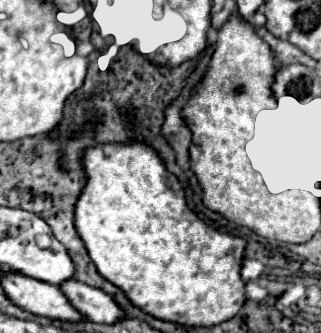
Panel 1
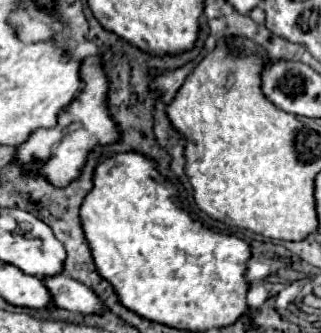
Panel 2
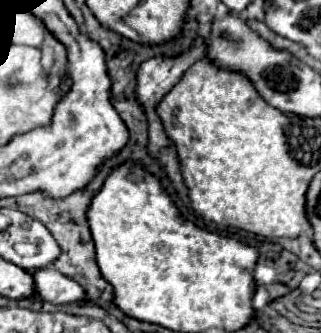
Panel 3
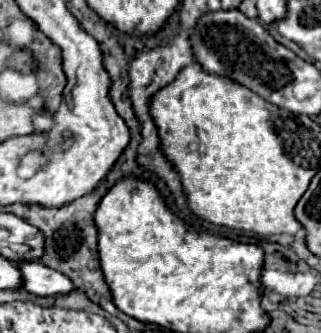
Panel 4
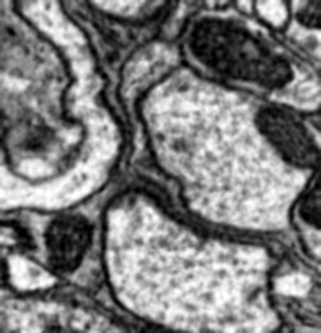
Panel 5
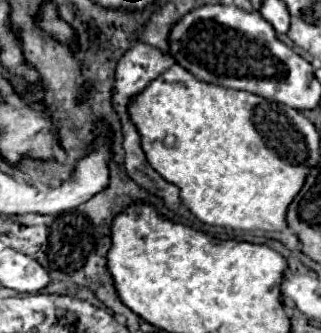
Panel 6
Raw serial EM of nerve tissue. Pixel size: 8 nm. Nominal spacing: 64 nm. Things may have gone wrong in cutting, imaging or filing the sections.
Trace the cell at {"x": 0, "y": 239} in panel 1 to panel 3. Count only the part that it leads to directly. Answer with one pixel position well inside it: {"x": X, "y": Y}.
{"x": 27, "y": 243}

